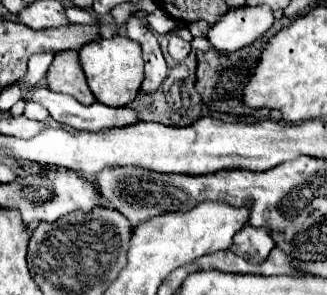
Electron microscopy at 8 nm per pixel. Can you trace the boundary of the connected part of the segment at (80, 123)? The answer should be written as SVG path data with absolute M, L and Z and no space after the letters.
M24 87L24 99L44 105L50 111L52 119L74 129L98 131L104 127L128 127L140 121L136 109L110 107L104 103L84 107L70 95L54 93L48 87Z

